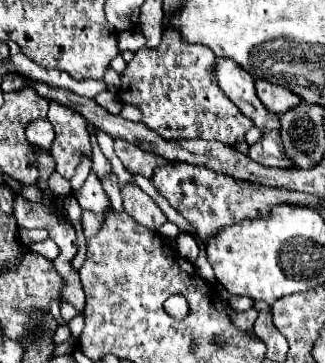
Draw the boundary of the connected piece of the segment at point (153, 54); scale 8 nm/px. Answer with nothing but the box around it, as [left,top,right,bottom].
[120,25,252,145]

